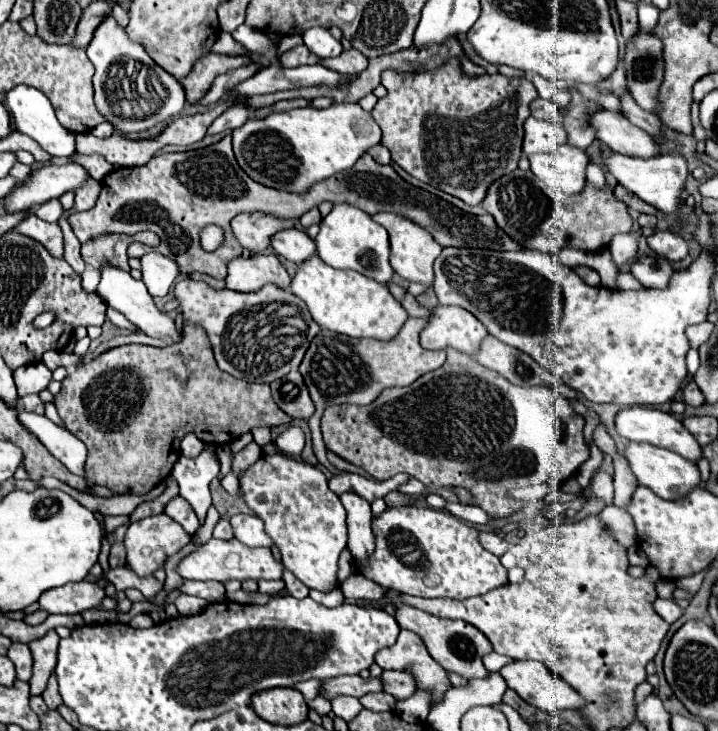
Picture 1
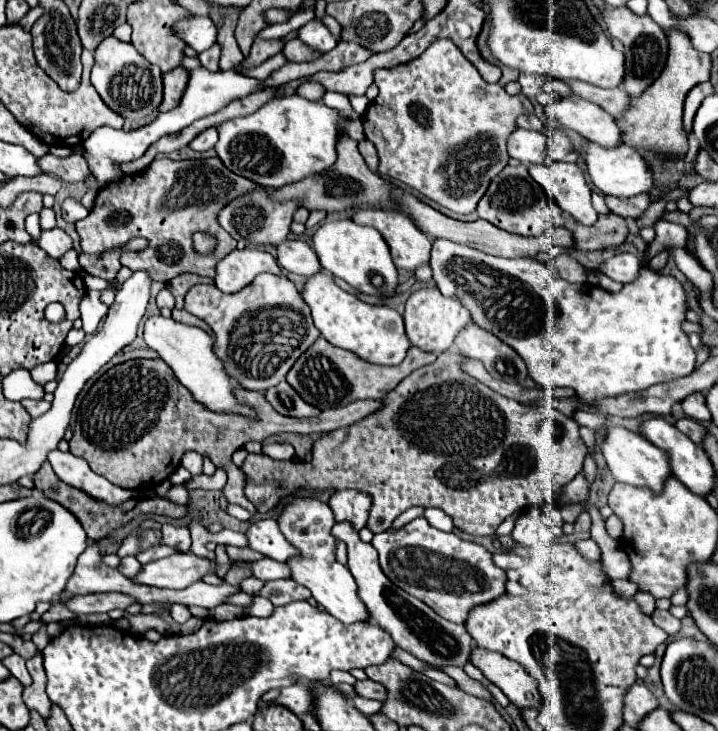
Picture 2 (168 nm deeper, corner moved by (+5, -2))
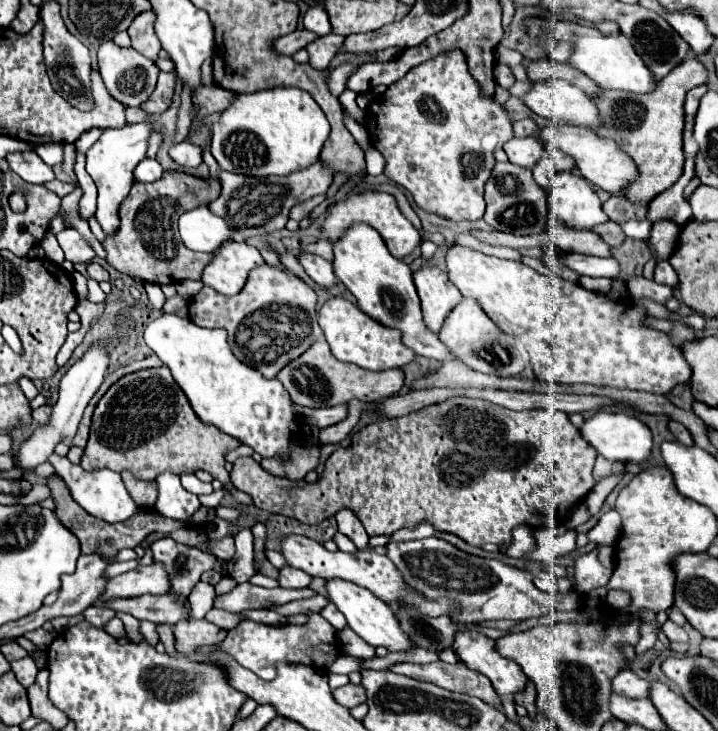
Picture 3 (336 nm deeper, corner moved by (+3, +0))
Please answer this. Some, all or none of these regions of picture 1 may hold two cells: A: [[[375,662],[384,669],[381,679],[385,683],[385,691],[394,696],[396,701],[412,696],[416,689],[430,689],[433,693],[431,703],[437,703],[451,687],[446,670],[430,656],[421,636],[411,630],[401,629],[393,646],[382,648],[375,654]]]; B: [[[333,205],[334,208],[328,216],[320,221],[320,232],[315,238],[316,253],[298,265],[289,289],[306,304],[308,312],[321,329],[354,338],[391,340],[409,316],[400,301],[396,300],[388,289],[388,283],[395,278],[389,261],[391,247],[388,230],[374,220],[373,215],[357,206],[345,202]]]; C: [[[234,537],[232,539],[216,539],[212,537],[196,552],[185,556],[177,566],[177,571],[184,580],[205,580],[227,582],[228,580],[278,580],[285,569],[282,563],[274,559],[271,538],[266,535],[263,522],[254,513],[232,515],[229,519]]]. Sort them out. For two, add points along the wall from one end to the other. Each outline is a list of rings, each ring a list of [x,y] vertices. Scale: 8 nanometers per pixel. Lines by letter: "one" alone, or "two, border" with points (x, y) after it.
A: two, border (384, 671), (386, 669), (407, 670), (414, 676), (418, 688)
B: two, border (317, 252), (332, 267), (355, 269), (371, 276), (377, 281), (387, 283)
C: two, border (235, 538), (251, 547), (269, 547)

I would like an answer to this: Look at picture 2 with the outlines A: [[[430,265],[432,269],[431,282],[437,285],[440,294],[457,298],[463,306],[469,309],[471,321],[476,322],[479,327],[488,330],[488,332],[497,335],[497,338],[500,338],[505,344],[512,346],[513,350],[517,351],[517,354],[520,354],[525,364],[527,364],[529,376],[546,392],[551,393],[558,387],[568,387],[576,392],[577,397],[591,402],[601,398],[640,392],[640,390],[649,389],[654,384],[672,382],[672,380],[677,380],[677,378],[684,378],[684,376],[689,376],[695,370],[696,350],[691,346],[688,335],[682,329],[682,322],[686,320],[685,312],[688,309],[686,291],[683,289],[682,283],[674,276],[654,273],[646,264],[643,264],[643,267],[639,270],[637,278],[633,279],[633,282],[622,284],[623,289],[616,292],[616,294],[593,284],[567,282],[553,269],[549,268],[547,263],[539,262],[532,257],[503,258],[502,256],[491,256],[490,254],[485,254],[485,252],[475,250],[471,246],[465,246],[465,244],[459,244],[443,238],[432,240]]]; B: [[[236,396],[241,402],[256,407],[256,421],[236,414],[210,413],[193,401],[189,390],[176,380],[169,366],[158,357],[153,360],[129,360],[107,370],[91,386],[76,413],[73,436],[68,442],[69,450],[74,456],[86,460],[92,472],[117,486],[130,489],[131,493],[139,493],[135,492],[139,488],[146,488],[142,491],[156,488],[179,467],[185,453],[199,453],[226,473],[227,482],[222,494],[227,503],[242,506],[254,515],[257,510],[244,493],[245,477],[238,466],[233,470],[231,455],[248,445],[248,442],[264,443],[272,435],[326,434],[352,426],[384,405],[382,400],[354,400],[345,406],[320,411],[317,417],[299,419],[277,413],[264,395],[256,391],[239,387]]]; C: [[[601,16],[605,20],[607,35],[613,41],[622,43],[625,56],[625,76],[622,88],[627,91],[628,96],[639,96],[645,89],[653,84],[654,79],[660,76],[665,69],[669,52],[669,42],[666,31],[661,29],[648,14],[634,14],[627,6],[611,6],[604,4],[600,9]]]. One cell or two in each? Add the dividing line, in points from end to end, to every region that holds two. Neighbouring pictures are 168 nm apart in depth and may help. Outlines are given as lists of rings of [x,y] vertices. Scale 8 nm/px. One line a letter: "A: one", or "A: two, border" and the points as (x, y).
A: one
B: one
C: one

